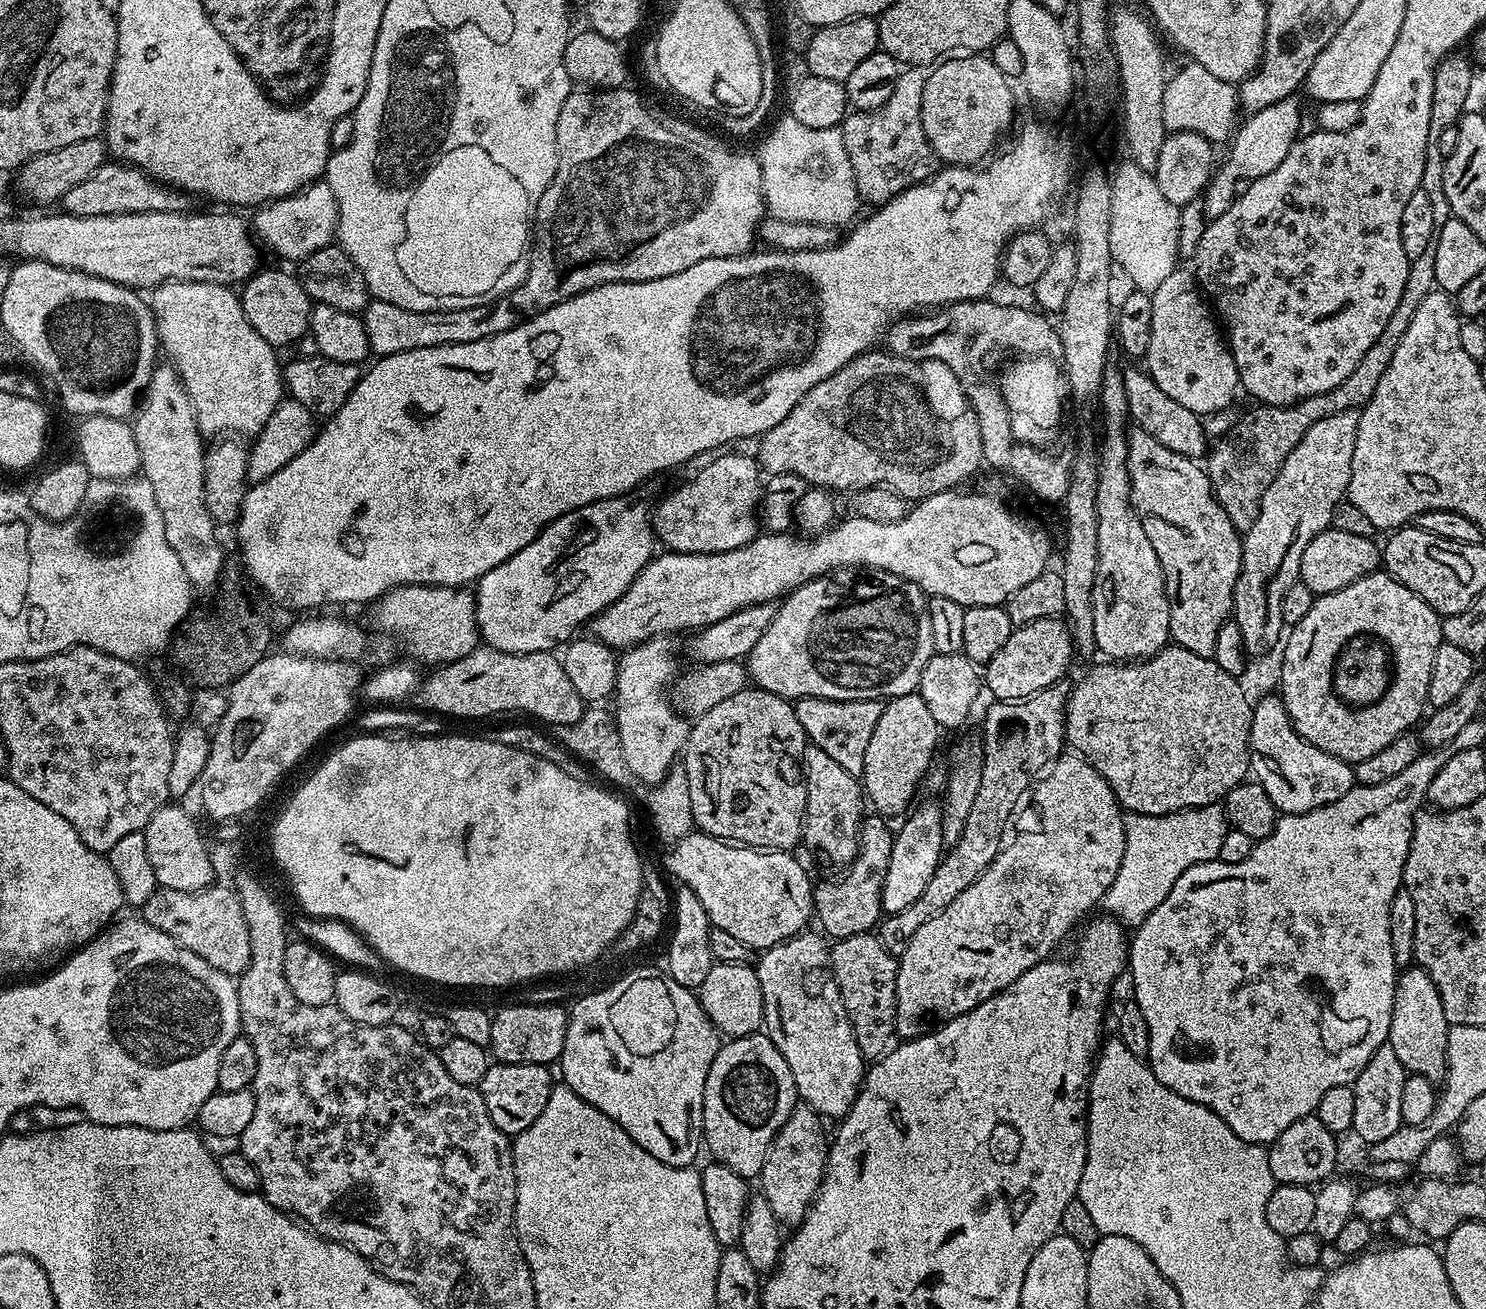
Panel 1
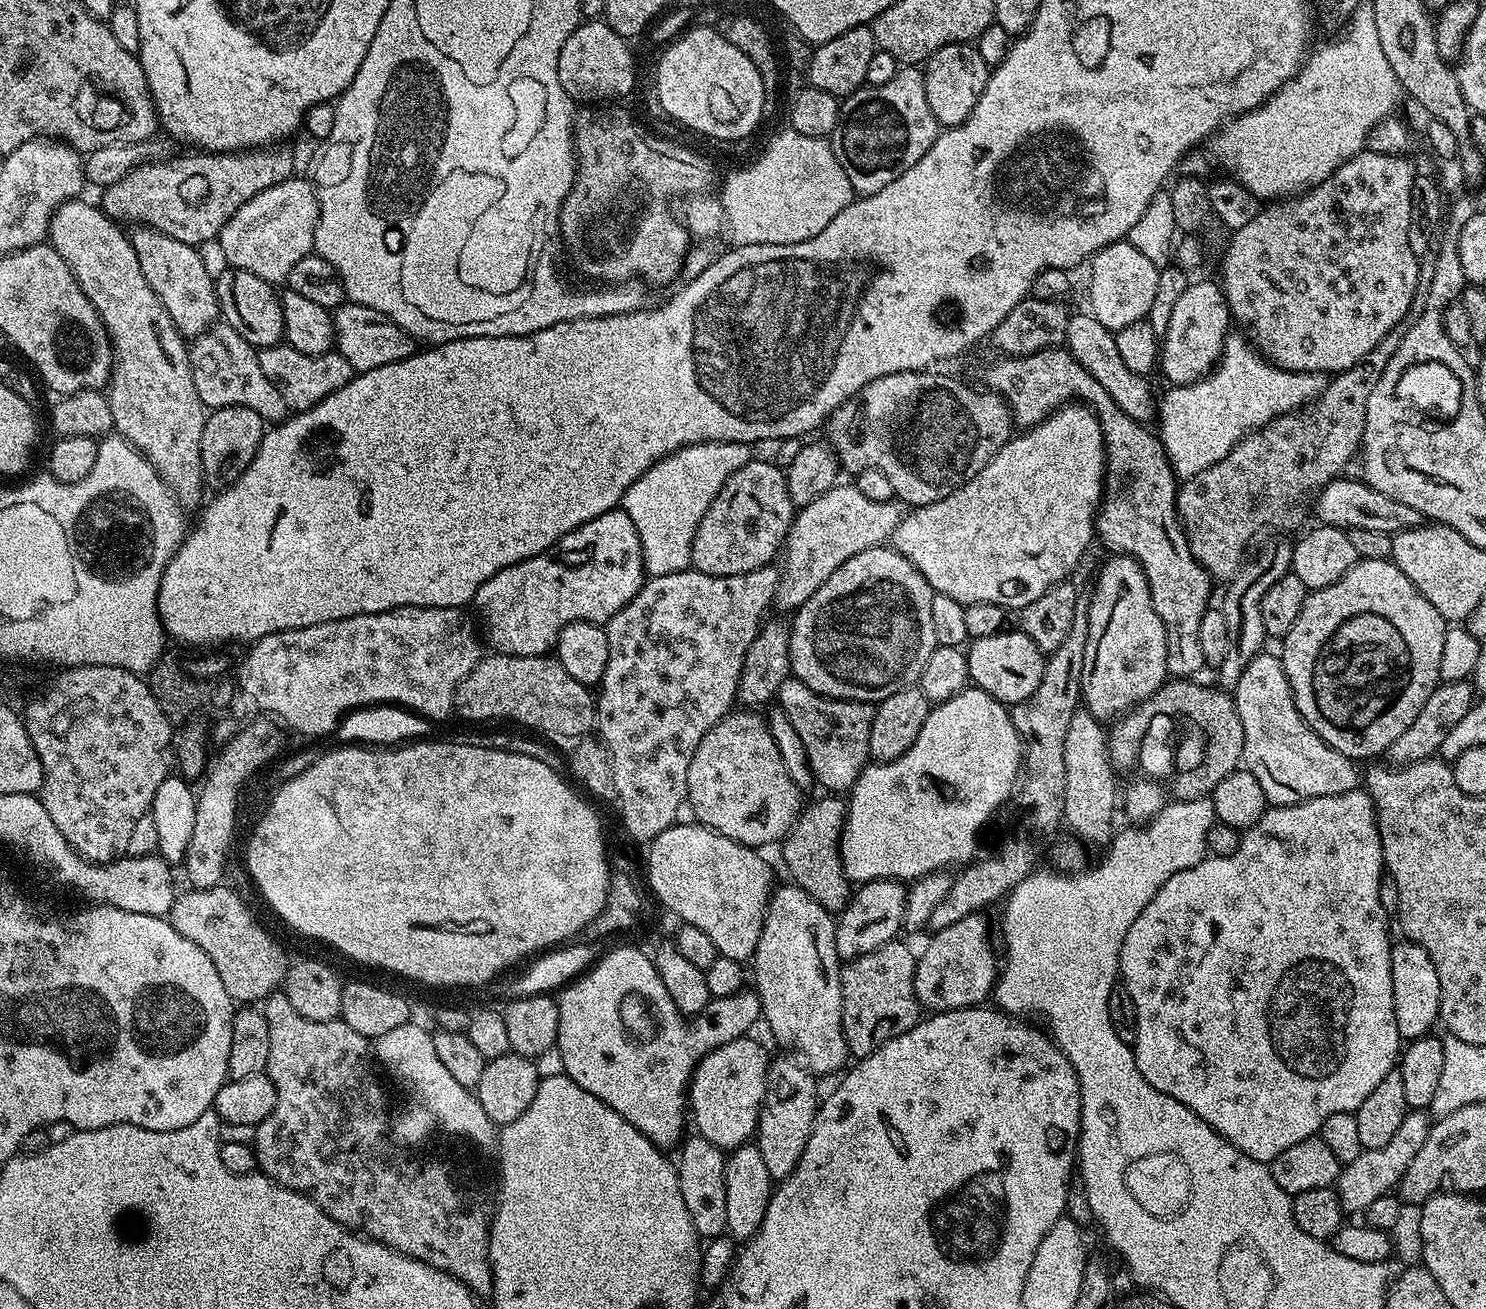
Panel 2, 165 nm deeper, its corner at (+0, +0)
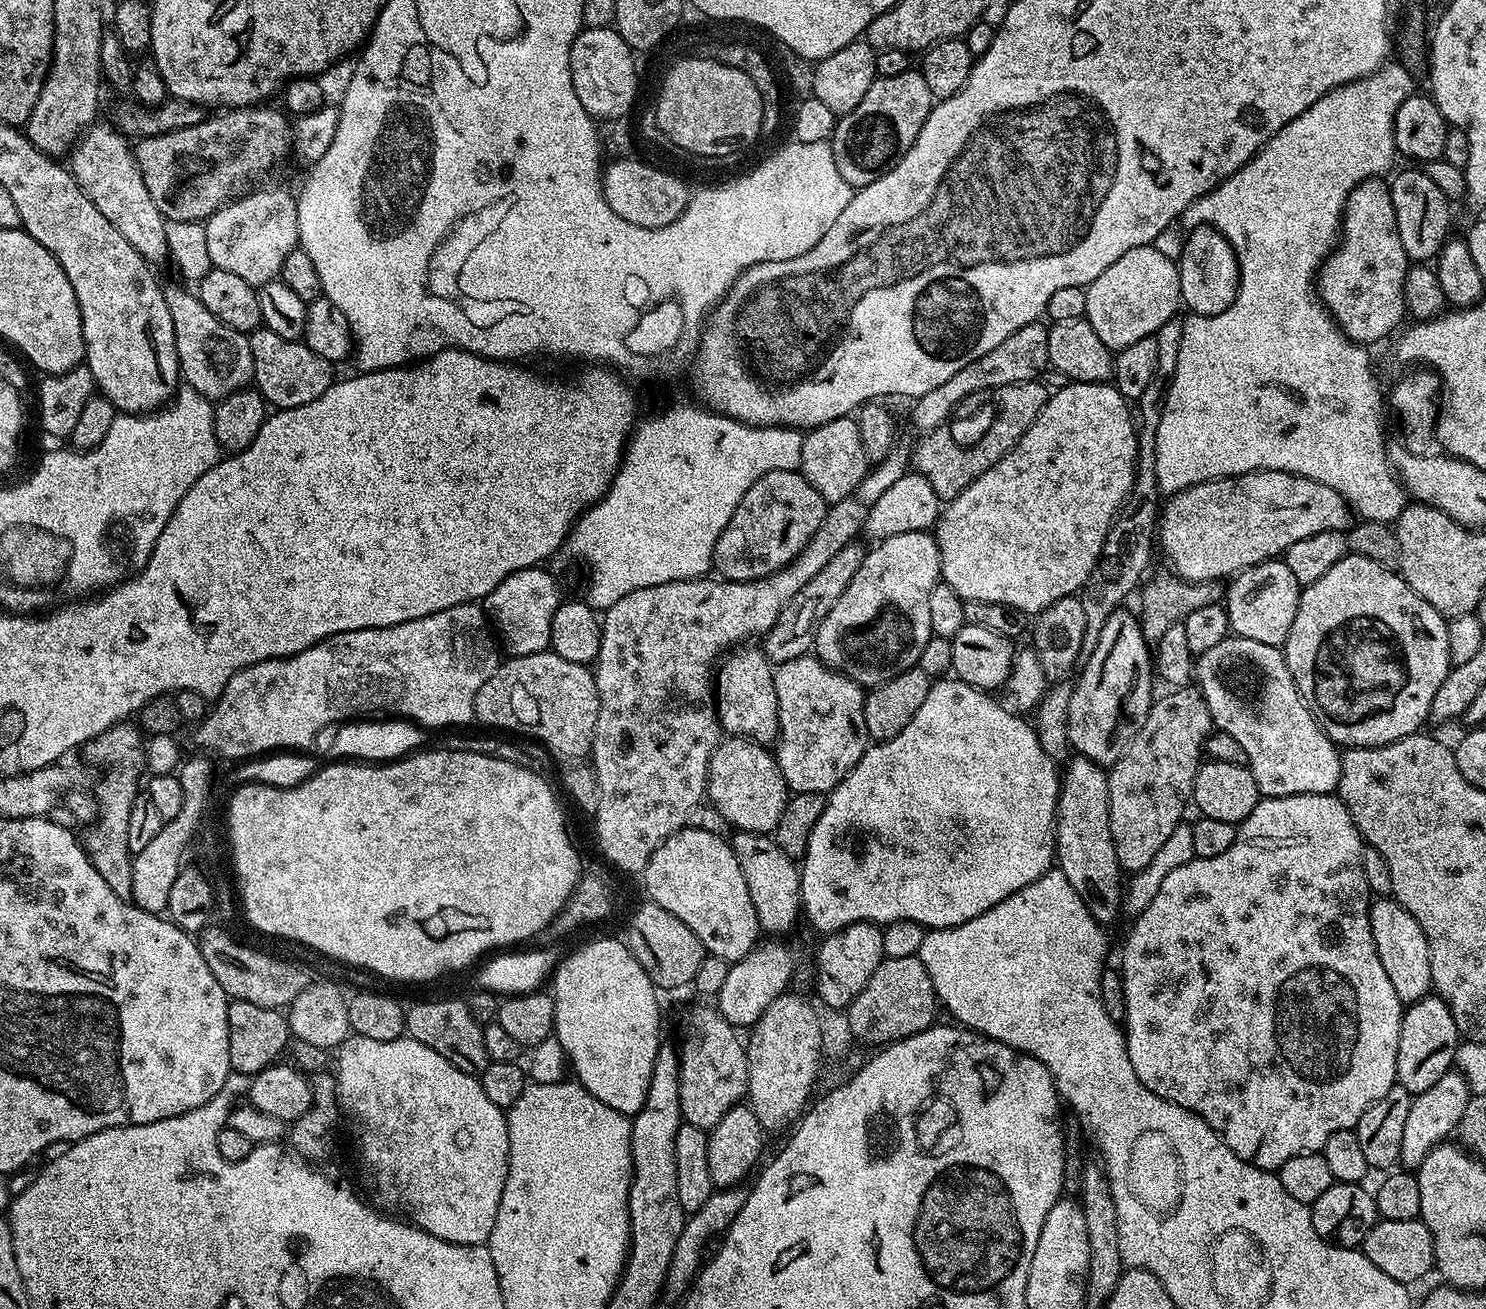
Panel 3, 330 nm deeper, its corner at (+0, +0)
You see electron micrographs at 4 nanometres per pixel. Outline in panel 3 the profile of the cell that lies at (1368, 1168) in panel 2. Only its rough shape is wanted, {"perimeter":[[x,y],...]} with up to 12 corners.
{"perimeter":[[1450,1070],[1412,1097],[1399,1163],[1415,1170],[1462,1122],[1468,1083]]}

